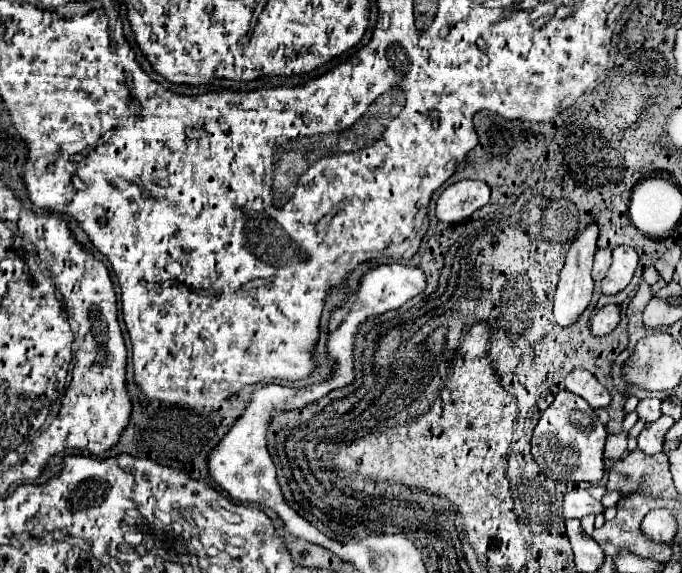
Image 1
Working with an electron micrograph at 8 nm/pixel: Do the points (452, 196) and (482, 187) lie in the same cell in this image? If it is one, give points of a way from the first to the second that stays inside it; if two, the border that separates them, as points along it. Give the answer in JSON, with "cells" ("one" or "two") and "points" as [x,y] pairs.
{"cells":"one","points":[[466,185]]}

